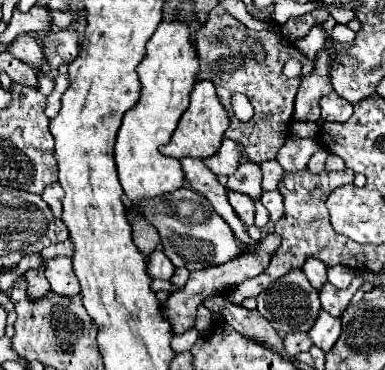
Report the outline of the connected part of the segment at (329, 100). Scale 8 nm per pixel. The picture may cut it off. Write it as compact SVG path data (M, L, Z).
M328 94L320 100L322 108L322 120L326 122L346 122L352 116L352 104L344 98L338 98L338 94Z

